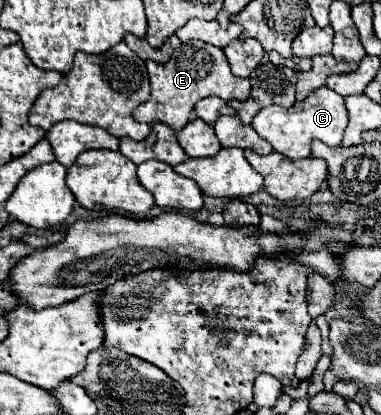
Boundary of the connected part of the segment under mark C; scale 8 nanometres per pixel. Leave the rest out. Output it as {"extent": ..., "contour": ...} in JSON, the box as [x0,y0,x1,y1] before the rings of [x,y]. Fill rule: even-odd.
{"extent":[252,87,348,159],"contour":[[[328,87],[316,89],[308,99],[294,103],[290,109],[282,107],[264,107],[252,121],[252,127],[260,137],[272,143],[274,151],[286,155],[288,159],[304,159],[310,155],[312,139],[320,139],[330,147],[338,147],[342,143],[342,135],[348,127],[348,111],[344,107],[344,97],[334,93]]]}

